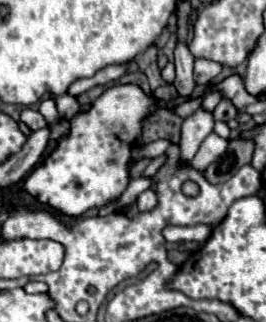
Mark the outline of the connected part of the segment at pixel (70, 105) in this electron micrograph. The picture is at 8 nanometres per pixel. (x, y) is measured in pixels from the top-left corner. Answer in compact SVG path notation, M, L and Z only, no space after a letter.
M65 93L65 95L61 95L61 97L51 95L51 99L55 101L57 111L59 111L59 115L61 115L63 119L73 119L73 117L79 113L79 103L77 103L75 97L71 97L71 95Z

